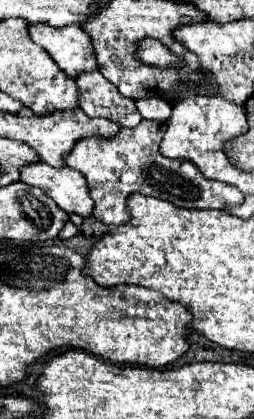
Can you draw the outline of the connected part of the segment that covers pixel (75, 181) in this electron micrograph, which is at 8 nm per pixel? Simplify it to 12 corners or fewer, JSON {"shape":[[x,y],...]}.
{"shape":[[45,162],[21,168],[21,182],[41,188],[59,208],[93,212],[85,176]]}

